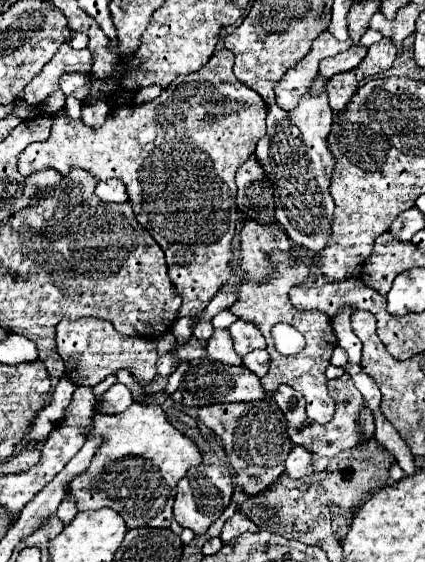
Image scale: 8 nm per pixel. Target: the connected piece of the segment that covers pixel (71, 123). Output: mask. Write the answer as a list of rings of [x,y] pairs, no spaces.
[[[220,50],[206,62],[206,66],[202,66],[202,70],[176,78],[152,102],[142,106],[126,104],[124,108],[112,110],[98,130],[90,130],[84,122],[72,120],[64,110],[56,112],[50,138],[30,144],[18,160],[22,176],[30,176],[42,168],[54,168],[62,176],[68,176],[70,168],[84,168],[98,182],[108,178],[122,180],[138,224],[150,232],[166,254],[170,278],[184,300],[178,318],[204,310],[232,274],[230,244],[240,216],[234,174],[250,158],[256,142],[266,134],[268,106],[258,92],[234,78],[232,64],[234,54],[230,54],[230,50]]]

